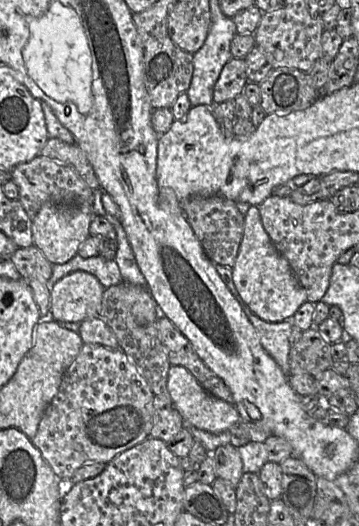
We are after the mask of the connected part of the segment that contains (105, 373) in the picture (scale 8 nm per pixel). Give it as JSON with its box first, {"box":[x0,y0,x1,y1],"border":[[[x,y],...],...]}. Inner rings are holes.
{"box":[32,343,154,481],"border":[[[83,343],[80,353],[66,370],[57,394],[46,408],[32,442],[55,474],[62,481],[71,481],[76,470],[84,464],[107,464],[150,437],[154,399],[149,383],[123,350]]]}

